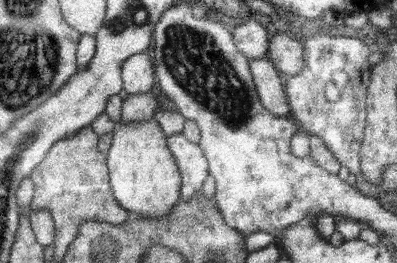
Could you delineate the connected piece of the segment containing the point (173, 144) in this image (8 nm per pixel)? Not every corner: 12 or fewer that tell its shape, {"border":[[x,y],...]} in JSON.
{"border":[[182,133],[169,137],[181,171],[181,199],[202,191],[209,176],[201,147]]}

